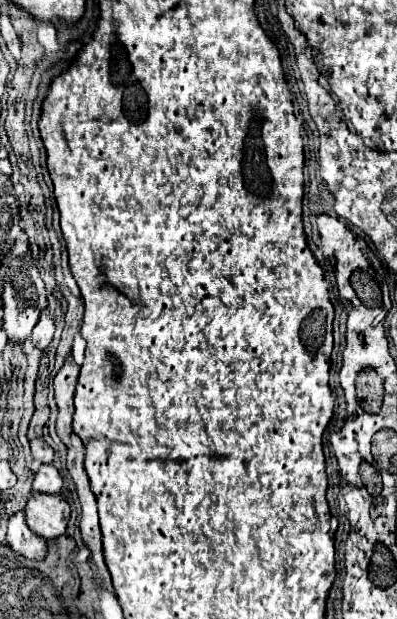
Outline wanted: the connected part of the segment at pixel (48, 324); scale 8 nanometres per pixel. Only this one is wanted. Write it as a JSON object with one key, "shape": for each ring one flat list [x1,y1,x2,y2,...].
{"shape":[[43,312,43,314,39,316,39,322,37,322,35,328,33,328,33,334,31,334,33,344,35,344,37,348,45,350,45,348,49,346,51,338,53,338,53,330,55,330,55,326,53,326,51,316,47,316,47,314]]}

